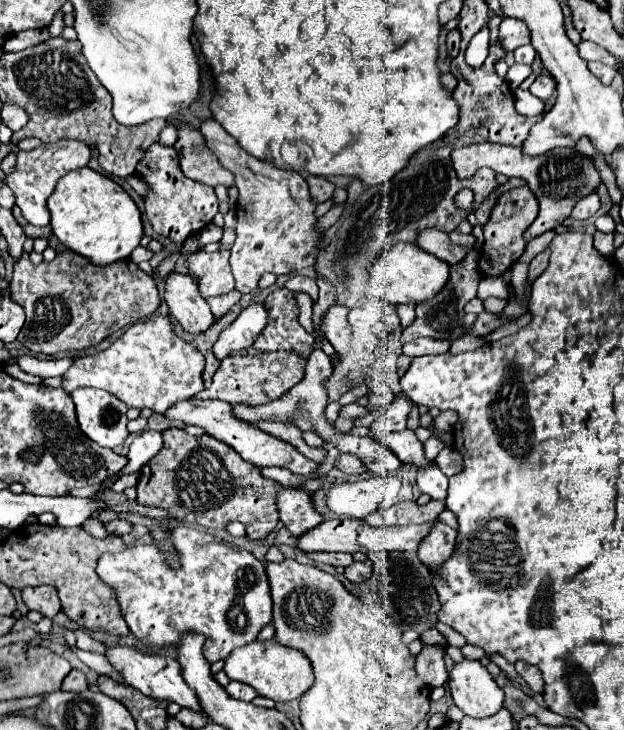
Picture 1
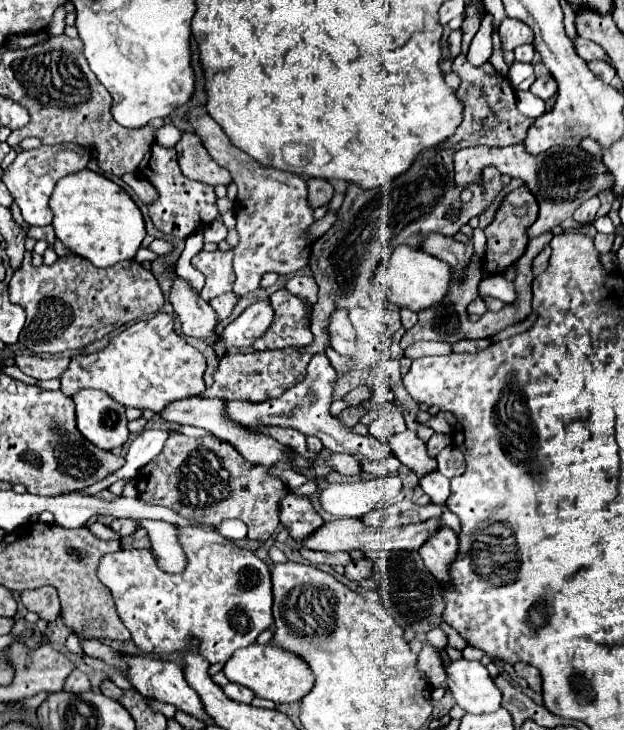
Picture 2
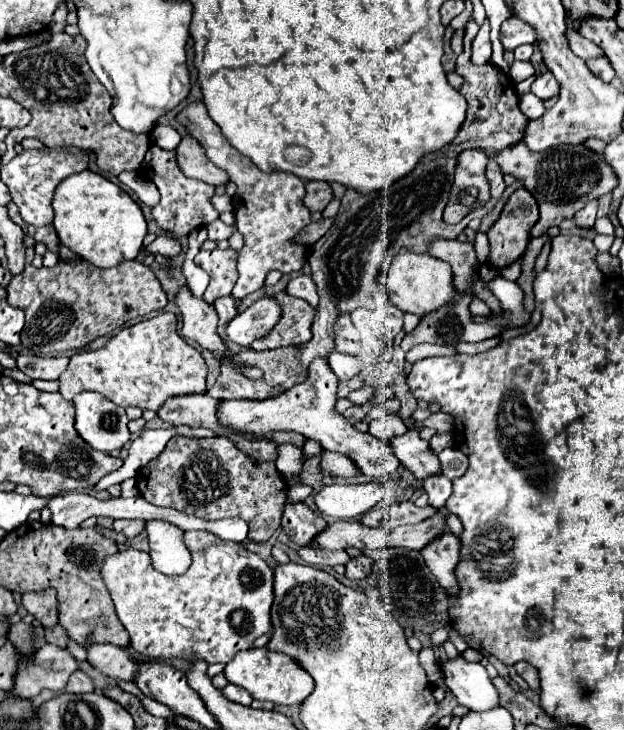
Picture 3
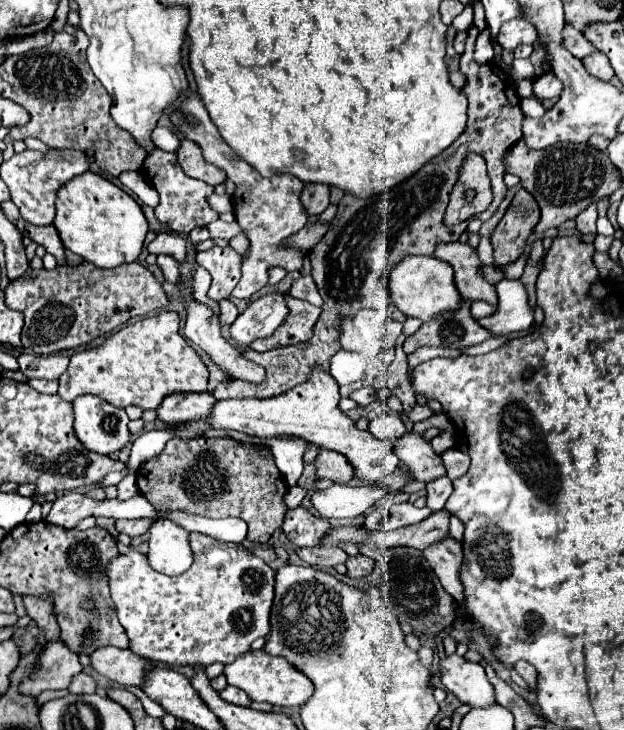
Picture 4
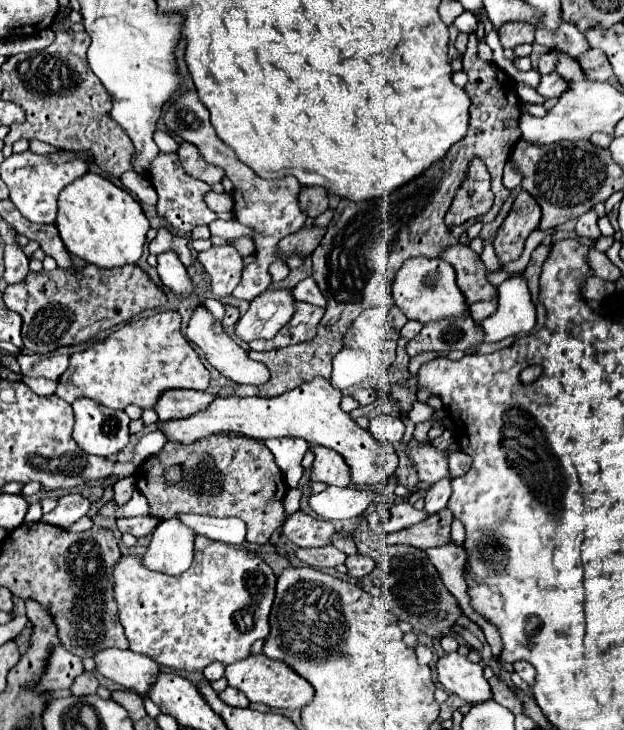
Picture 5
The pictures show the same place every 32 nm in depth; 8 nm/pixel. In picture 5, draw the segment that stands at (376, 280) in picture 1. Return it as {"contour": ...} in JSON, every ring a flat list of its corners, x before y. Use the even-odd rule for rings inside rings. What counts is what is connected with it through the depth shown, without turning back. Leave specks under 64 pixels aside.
{"contour":[[416,256,408,260,408,264,402,264,394,278,394,300,408,320,418,320,422,324,442,318,460,318,470,306,456,284,454,268,444,260,428,260,424,256]]}

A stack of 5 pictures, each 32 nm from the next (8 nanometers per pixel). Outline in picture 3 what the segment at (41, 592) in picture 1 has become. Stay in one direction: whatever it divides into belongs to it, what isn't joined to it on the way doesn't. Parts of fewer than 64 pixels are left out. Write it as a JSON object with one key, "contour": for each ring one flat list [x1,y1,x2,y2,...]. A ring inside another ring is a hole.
{"contour":[[44,590,44,592,28,592,22,594,22,604,32,614,44,628,54,628,58,618,56,618,56,592]]}

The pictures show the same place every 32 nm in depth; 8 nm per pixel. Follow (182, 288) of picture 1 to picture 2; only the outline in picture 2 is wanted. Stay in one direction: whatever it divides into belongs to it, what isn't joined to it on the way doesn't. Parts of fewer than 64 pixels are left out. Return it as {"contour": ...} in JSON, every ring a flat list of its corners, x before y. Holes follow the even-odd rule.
{"contour":[[174,280,168,302,172,302,176,318,182,322,184,336,194,336,212,348,218,344,220,338,214,334,214,328,218,324,216,312,206,300,200,298,200,294,192,290,186,280]]}

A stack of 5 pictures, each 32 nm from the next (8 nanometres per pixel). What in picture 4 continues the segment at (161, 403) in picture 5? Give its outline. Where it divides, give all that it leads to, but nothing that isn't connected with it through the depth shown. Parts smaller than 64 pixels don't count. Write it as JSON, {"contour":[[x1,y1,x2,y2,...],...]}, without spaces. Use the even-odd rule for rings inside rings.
{"contour":[[172,392,164,396,156,414,166,424,178,424,184,420,198,420,206,416,216,398,208,392]]}

